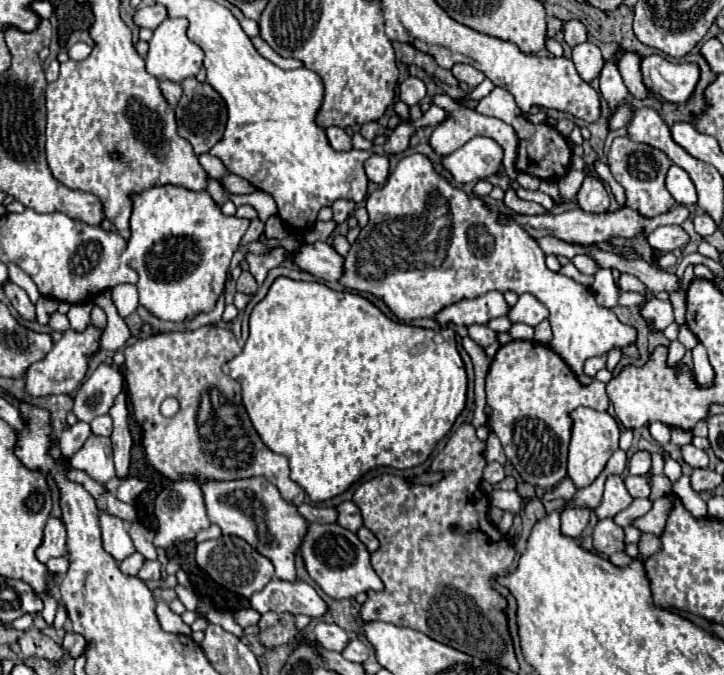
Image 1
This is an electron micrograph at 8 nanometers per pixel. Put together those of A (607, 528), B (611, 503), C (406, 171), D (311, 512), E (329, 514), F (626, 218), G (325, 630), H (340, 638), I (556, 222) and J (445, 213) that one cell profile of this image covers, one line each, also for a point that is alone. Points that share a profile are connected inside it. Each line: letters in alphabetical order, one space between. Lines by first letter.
A
B
C J
D E
F I
G H

